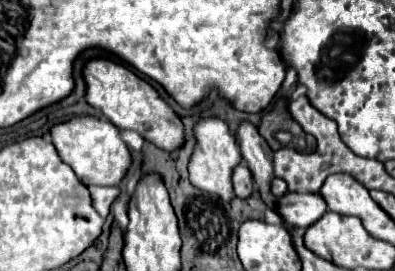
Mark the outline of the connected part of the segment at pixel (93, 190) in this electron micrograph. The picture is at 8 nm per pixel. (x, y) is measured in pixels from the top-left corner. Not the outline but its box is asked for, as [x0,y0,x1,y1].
[88,186,118,218]

